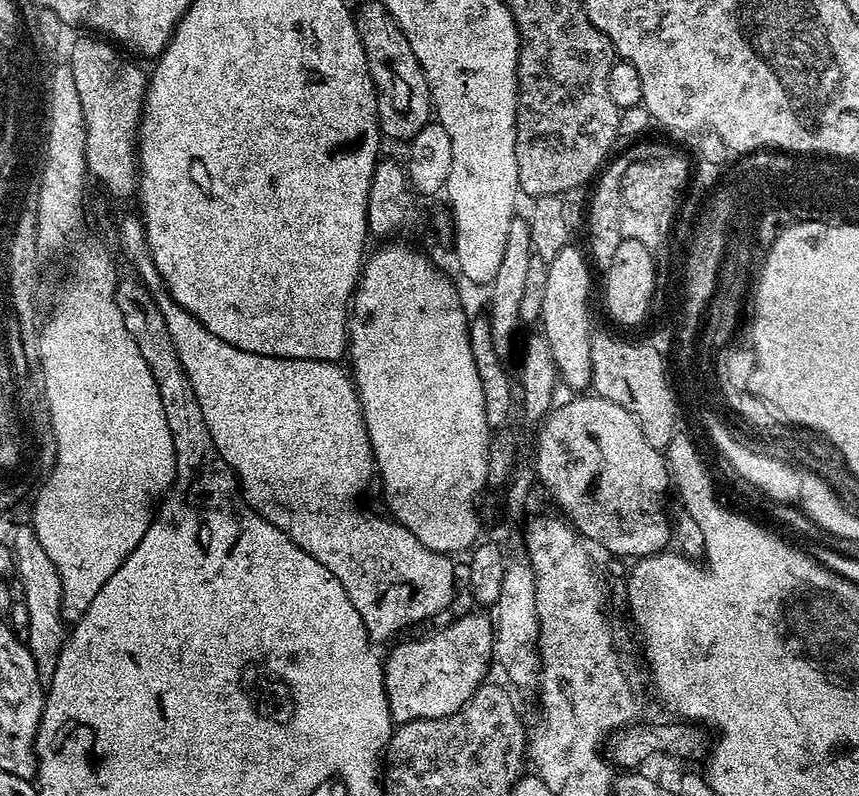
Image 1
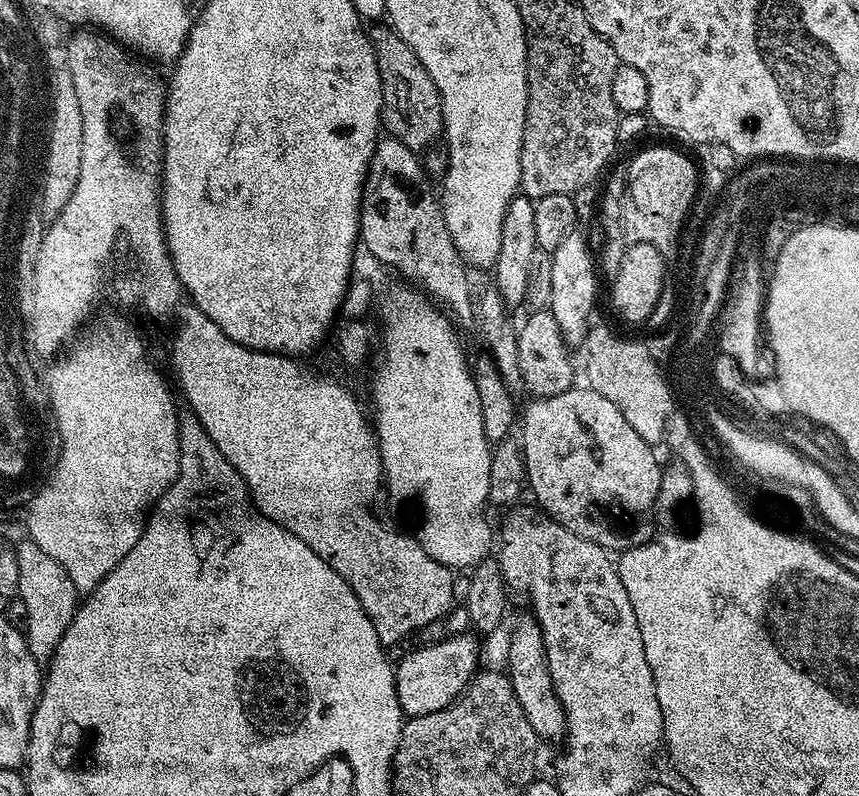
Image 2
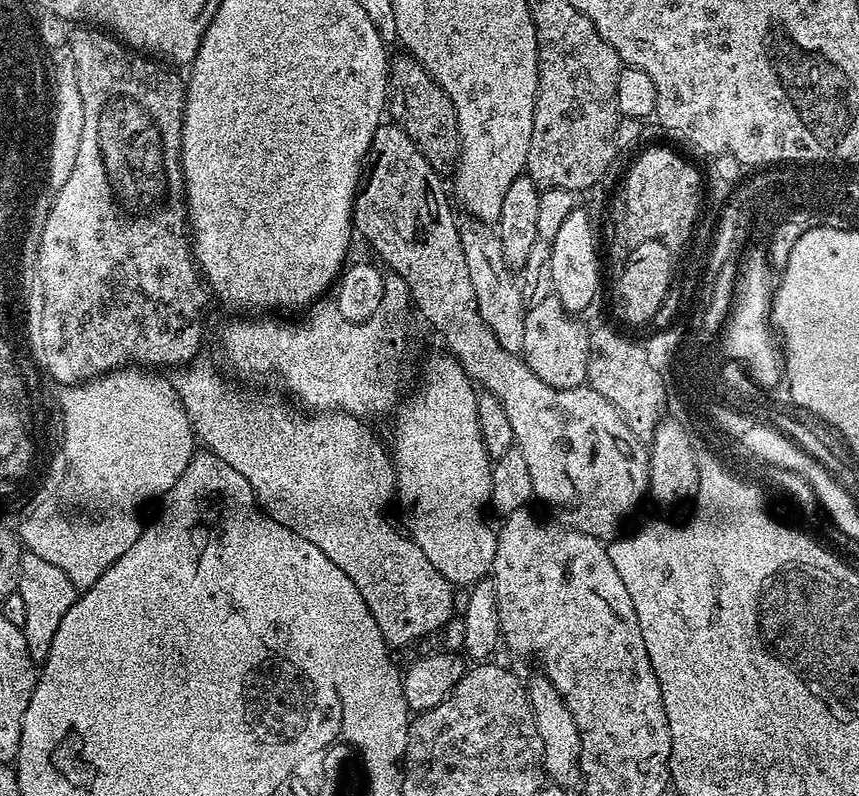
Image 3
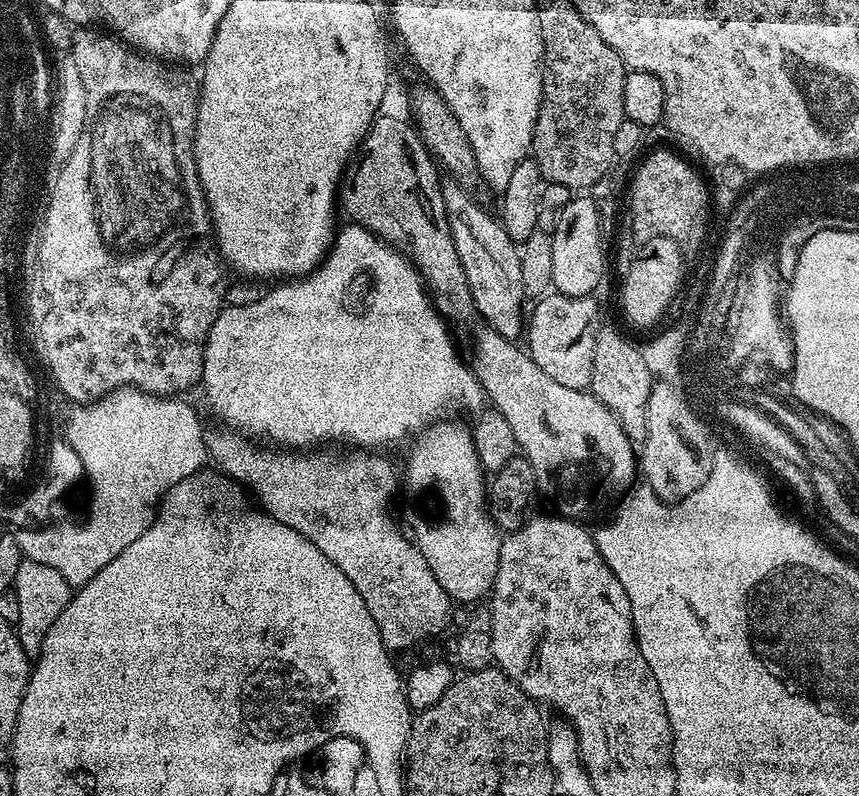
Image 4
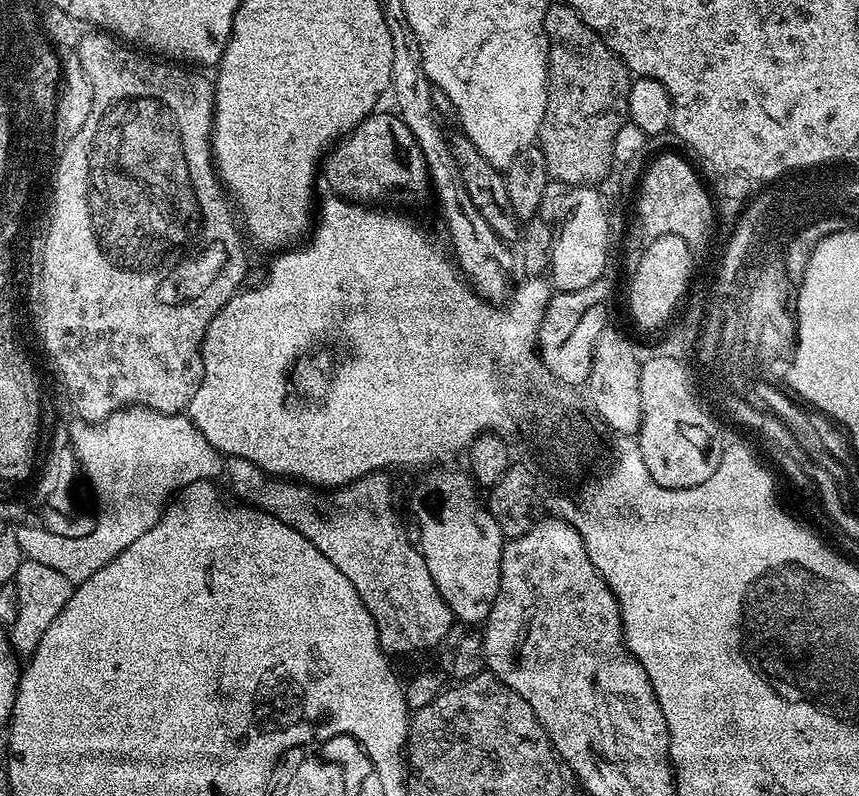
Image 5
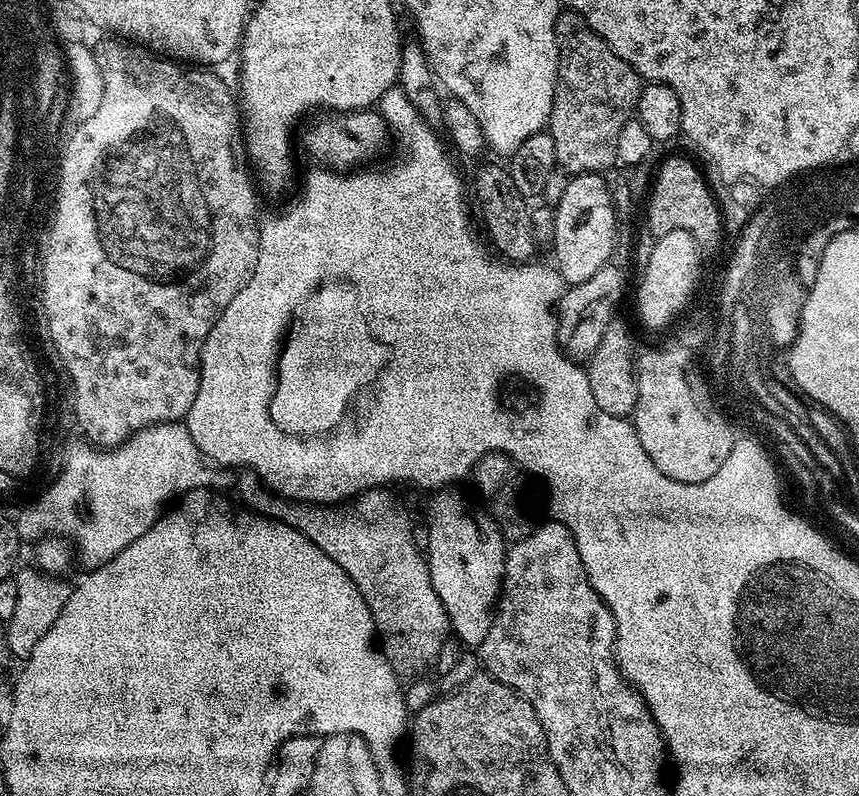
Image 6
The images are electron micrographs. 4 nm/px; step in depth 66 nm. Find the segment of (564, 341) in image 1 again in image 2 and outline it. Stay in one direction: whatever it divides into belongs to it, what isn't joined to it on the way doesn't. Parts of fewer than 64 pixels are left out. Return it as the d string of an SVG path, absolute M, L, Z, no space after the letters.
M569 234L562 238L562 242L552 251L553 274L551 275L551 285L553 287L550 311L556 316L556 329L564 335L569 345L580 346L584 343L584 338L588 334L592 316L592 307L596 304L596 272L598 276L598 264L594 259L594 252L588 249L588 244L577 234Z

